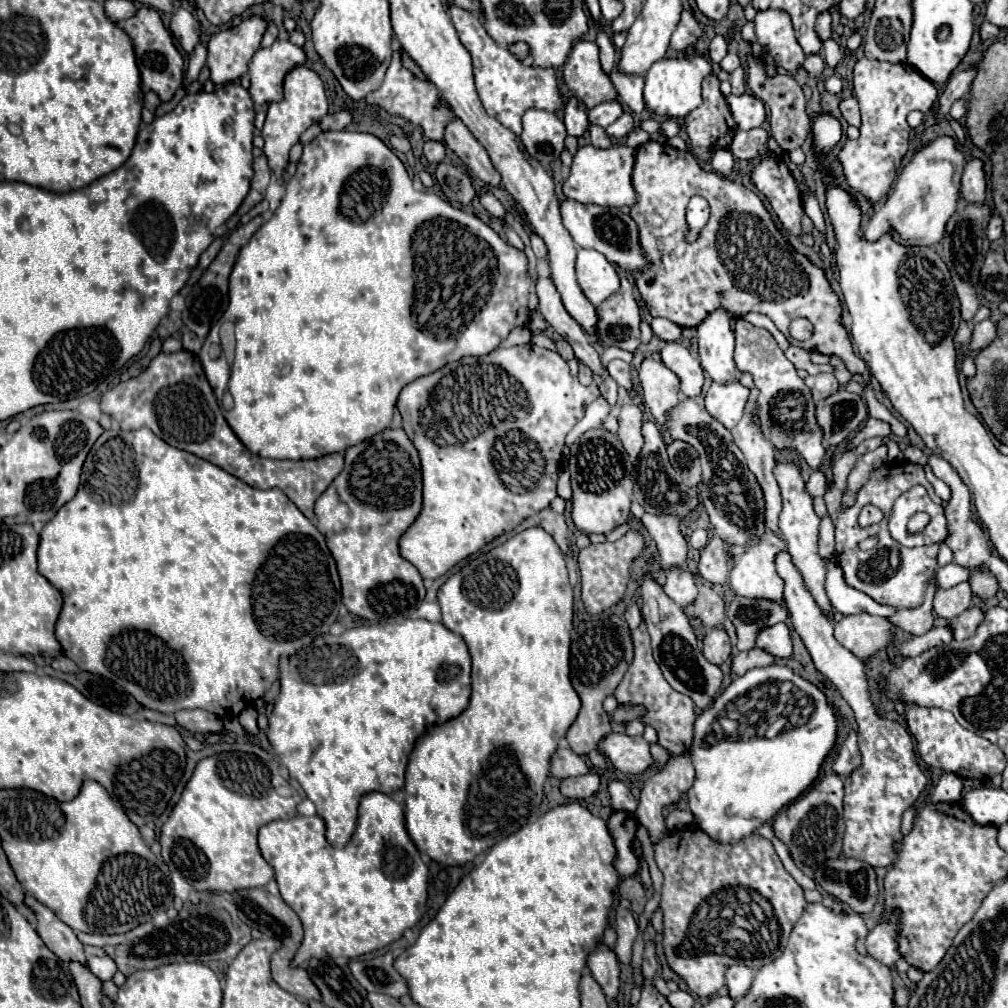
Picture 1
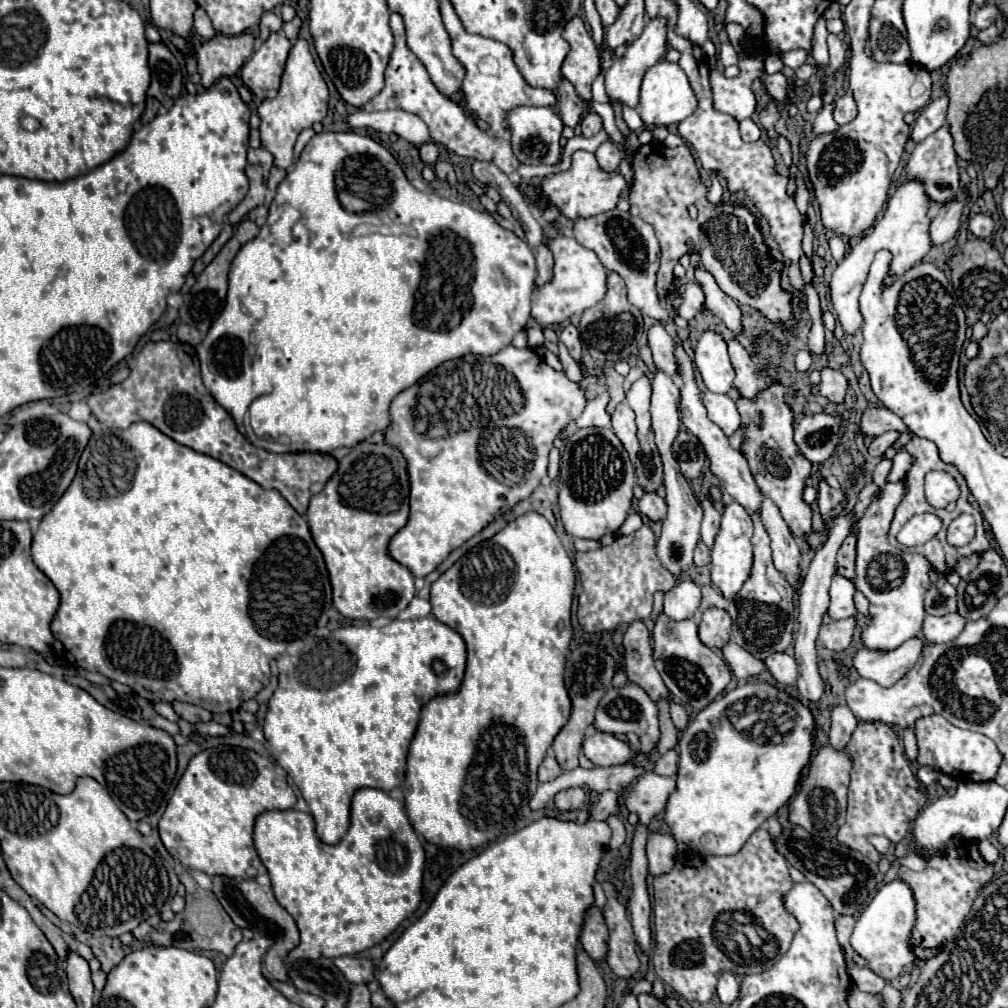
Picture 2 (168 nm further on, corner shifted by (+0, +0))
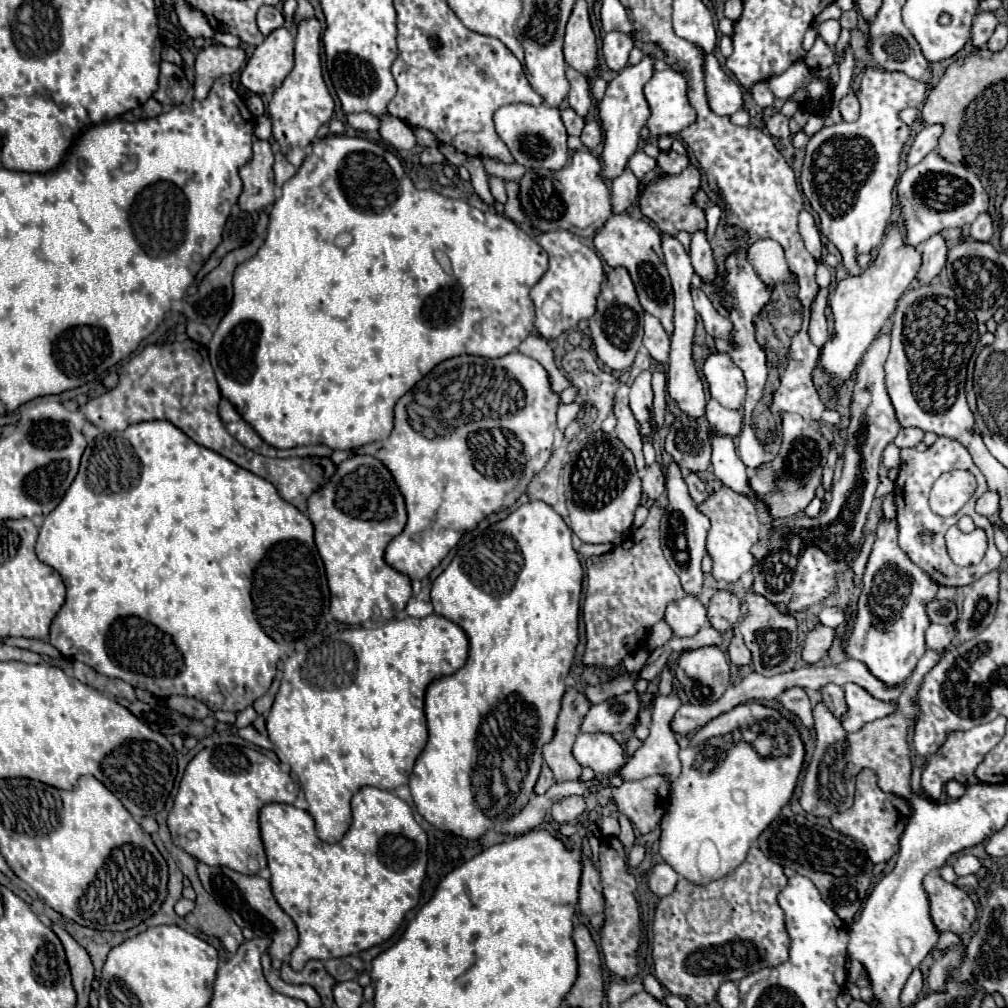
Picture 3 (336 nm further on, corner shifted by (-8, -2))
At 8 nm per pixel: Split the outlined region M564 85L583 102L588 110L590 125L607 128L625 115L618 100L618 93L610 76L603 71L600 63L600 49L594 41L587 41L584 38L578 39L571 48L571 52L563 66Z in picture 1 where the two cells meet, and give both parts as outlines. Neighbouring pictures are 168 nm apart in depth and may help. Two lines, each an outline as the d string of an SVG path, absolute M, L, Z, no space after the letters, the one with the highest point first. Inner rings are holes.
M584 38L578 39L571 48L562 73L564 85L583 102L587 110L607 101L618 100L618 93L610 76L607 76L601 67L600 49L594 41L587 41Z
M619 100L607 101L589 109L588 118L590 125L607 128L607 126L617 121L617 119L622 118L625 113L621 103Z

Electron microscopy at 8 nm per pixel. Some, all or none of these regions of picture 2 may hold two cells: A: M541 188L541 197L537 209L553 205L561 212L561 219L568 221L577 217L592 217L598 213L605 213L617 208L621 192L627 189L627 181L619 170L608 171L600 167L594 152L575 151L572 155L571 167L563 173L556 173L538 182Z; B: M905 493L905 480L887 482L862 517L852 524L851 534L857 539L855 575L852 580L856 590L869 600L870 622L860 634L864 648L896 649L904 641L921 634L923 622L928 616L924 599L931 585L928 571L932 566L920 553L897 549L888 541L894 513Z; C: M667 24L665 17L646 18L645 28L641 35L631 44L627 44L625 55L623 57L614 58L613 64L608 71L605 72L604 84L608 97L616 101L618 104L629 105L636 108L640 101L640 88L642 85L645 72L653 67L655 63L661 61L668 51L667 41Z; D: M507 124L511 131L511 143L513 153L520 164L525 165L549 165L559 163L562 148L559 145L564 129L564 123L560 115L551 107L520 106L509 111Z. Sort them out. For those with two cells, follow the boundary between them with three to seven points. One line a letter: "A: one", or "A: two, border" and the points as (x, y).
A: one
B: one
C: one
D: one

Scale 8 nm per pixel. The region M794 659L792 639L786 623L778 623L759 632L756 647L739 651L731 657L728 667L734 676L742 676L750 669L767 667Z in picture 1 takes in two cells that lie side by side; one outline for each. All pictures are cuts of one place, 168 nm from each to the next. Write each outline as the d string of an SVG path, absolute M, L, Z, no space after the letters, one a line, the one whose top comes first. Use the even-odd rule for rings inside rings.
M778 623L759 632L756 646L775 657L777 662L794 659L792 639L786 623Z
M756 646L753 649L748 649L748 651L739 651L737 655L731 657L728 663L728 667L731 665L731 668L728 671L734 676L742 676L750 669L767 667L776 663L778 662L775 657Z

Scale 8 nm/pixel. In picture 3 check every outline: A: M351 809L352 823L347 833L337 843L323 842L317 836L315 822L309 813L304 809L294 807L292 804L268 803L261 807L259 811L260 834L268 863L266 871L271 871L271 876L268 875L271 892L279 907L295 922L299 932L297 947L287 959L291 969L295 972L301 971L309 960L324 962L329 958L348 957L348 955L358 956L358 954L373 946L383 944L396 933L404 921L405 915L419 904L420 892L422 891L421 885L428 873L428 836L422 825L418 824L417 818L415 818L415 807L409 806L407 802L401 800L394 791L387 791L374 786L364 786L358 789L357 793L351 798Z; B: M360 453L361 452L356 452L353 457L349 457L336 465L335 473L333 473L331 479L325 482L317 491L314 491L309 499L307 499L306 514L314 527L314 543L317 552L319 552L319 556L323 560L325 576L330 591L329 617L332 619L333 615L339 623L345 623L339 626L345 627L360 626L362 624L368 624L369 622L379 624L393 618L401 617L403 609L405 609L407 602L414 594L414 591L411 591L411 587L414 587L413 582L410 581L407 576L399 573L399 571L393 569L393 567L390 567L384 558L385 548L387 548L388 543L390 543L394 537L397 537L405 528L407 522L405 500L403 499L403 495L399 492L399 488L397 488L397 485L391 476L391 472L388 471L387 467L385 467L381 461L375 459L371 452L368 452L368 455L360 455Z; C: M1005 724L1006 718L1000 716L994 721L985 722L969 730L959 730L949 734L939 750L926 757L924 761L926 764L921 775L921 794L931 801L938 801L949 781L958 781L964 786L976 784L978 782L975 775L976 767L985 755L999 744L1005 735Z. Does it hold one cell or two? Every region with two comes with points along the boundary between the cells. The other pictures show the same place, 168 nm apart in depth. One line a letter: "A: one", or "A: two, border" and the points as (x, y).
A: one
B: one
C: one

